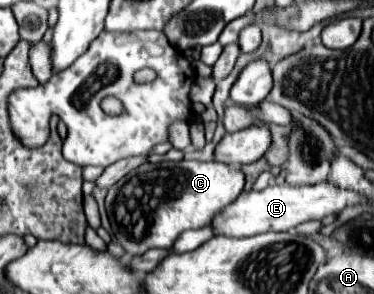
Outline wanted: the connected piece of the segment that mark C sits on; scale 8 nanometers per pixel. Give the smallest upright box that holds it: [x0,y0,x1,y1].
[105,162,243,256]

